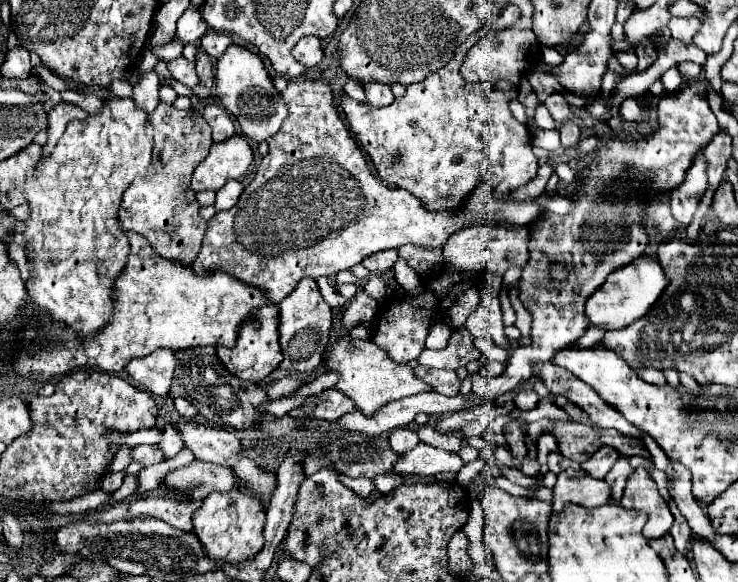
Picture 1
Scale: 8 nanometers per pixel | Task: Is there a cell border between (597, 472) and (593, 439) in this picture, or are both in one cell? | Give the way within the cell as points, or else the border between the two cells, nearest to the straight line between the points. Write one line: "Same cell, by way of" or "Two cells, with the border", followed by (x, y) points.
Two cells, with the border (581, 463), (587, 462), (601, 447), (604, 446), (616, 449), (621, 455)

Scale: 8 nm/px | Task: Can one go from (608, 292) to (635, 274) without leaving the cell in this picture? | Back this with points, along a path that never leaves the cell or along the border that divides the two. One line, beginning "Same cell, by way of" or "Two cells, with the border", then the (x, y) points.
Same cell, by way of (624, 291)

